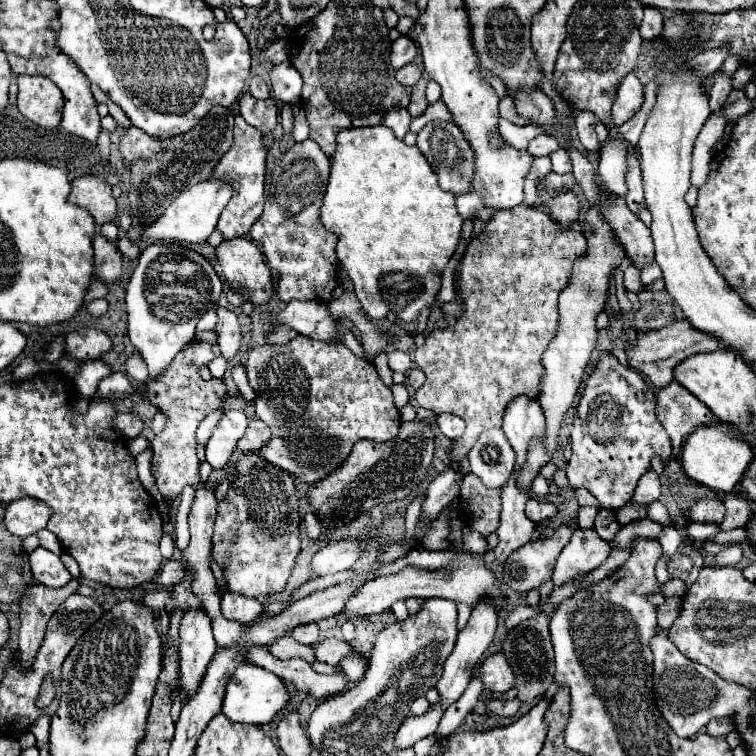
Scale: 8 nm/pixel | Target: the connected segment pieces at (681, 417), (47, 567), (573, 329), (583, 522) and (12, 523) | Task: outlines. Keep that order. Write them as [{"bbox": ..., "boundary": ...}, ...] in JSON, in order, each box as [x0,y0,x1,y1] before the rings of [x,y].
[{"bbox":[657,382,715,458],"boundary":[[[677,382],[657,392],[657,418],[673,442],[675,458],[681,454],[683,442],[695,428],[715,422],[711,410]]]},{"bbox":[29,548,71,588],"boundary":[[[35,548],[29,554],[29,564],[31,564],[31,572],[33,578],[39,584],[51,586],[51,588],[59,588],[63,584],[67,584],[71,580],[71,574],[67,572],[67,568],[63,566],[63,562],[59,560],[57,554],[53,554],[47,548]]]},{"bbox":[519,206,625,486],"boundary":[[[593,206],[589,208],[589,212],[585,216],[583,232],[585,232],[587,246],[589,246],[587,256],[581,258],[581,262],[575,262],[571,282],[559,298],[559,310],[561,310],[559,312],[561,314],[559,334],[555,336],[555,342],[551,342],[551,346],[547,348],[547,354],[543,354],[543,364],[545,364],[547,374],[543,378],[543,386],[541,386],[541,394],[539,394],[537,402],[545,410],[547,430],[545,430],[545,440],[535,442],[535,446],[531,448],[531,454],[527,456],[527,466],[519,472],[519,482],[527,482],[527,486],[531,486],[533,478],[539,474],[541,466],[545,466],[549,462],[551,454],[555,452],[555,448],[559,444],[559,424],[563,420],[565,410],[571,406],[571,402],[577,394],[583,370],[595,348],[595,340],[597,340],[595,316],[605,308],[609,274],[621,264],[621,260],[625,256],[625,250],[619,246],[619,242],[615,242],[611,226],[603,220],[599,210]]]},{"bbox":[577,506,599,528],"boundary":[[[583,506],[579,508],[579,514],[577,514],[577,522],[581,528],[591,528],[593,526],[593,518],[597,516],[599,508],[593,508],[593,506]]]},{"bbox":[5,498,51,536],"boundary":[[[21,498],[5,506],[5,528],[19,536],[31,536],[37,530],[45,528],[47,520],[51,518],[51,508],[35,498]]]}]

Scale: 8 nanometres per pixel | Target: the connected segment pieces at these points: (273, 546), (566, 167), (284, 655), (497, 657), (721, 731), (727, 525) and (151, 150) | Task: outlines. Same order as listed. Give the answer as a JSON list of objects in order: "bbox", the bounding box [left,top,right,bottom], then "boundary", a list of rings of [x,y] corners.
[{"bbox":[215,452,303,598],"boundary":[[[257,452],[243,454],[233,464],[233,474],[237,478],[227,496],[217,502],[215,560],[223,568],[229,592],[251,598],[283,592],[303,536],[293,476]]]},{"bbox":[551,148,571,174],"boundary":[[[563,148],[551,154],[551,162],[553,162],[553,172],[557,172],[557,174],[571,172],[571,158]]]},{"bbox":[269,636,317,664],"boundary":[[[283,636],[279,640],[275,640],[271,646],[269,646],[269,652],[281,660],[289,660],[289,658],[303,658],[307,660],[309,664],[313,664],[317,658],[315,658],[315,652],[311,646],[301,646],[297,644],[291,636]]]},{"bbox":[471,652,513,694],"boundary":[[[501,652],[487,656],[477,666],[477,670],[473,672],[471,678],[481,680],[483,682],[483,690],[487,694],[507,692],[509,688],[513,688],[513,670],[511,670],[507,658]]]},{"bbox":[707,720,733,736],"boundary":[[[711,720],[707,724],[707,734],[711,736],[725,736],[733,730],[733,722],[731,720]]]},{"bbox":[717,494,753,532],"boundary":[[[727,494],[725,506],[727,506],[727,514],[725,514],[725,520],[717,526],[719,532],[731,532],[735,528],[747,526],[747,522],[751,520],[751,514],[753,514],[753,510],[747,502],[737,498],[735,494]]]},{"bbox":[119,126,163,166],"boundary":[[[129,126],[123,130],[125,134],[119,140],[119,152],[123,166],[131,166],[133,160],[149,160],[151,156],[163,150],[163,140],[145,134],[143,130]]]}]

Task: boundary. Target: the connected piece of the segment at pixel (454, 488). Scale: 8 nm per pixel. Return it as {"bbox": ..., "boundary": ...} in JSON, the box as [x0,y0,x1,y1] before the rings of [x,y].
{"bbox":[421,466,465,522],"boundary":[[[451,466],[445,468],[445,472],[441,472],[427,488],[427,498],[425,504],[421,508],[421,522],[429,522],[431,518],[435,518],[449,502],[455,502],[459,498],[461,492],[461,482],[463,482],[465,472],[463,470],[455,470]]]}

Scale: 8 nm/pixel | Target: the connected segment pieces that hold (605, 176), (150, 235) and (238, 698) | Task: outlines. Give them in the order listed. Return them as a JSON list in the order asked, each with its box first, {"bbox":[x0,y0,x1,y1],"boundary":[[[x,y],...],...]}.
[{"bbox":[597,128,627,196],"boundary":[[[609,128],[609,138],[601,146],[601,162],[597,168],[597,174],[603,182],[603,188],[607,192],[625,196],[627,186],[625,186],[625,148],[627,142],[617,136],[615,130]]]},{"bbox":[141,178,231,244],"boundary":[[[209,178],[207,182],[199,182],[199,186],[189,186],[183,194],[179,194],[153,224],[145,226],[141,232],[141,240],[151,242],[187,242],[187,244],[203,244],[217,226],[217,220],[231,198],[231,186],[227,182],[219,182]]]},{"bbox":[223,662,289,726],"boundary":[[[241,662],[227,682],[225,698],[223,698],[223,714],[235,722],[261,726],[261,724],[269,722],[277,712],[281,712],[287,704],[289,704],[289,692],[285,688],[283,680],[279,680],[269,670],[251,666],[249,662]]]}]

